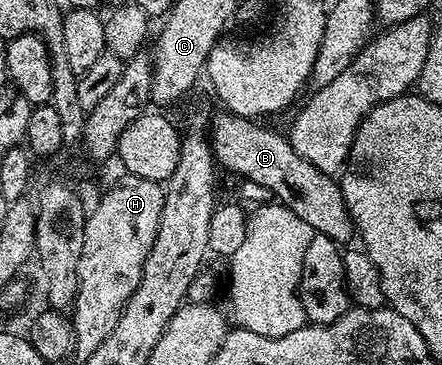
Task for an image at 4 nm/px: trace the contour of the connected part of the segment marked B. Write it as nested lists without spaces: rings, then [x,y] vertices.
[[[221,110],[221,113],[211,120],[211,143],[213,154],[218,165],[221,164],[229,172],[234,172],[237,176],[246,176],[253,184],[258,184],[261,188],[266,188],[269,192],[274,192],[276,199],[285,207],[290,208],[307,226],[311,226],[314,233],[325,236],[333,240],[338,246],[345,246],[350,243],[349,239],[354,239],[355,227],[351,214],[347,210],[347,202],[341,193],[341,185],[334,177],[328,176],[323,170],[311,166],[307,158],[299,158],[291,146],[288,135],[272,132],[269,128],[264,128],[264,123],[247,116],[234,116],[228,110]]]

